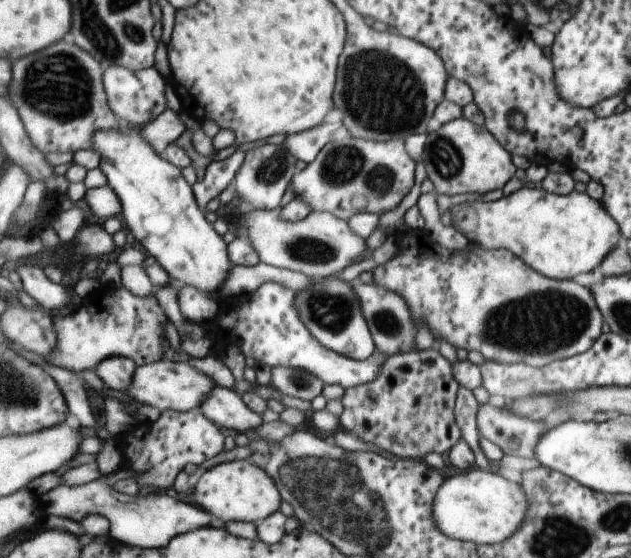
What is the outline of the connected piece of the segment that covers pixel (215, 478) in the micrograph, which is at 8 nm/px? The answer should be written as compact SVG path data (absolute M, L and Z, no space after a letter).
M246 460L225 462L197 476L194 481L194 491L186 499L200 506L204 511L228 521L252 521L259 523L280 509L280 493L277 484L272 481L264 468L256 467Z

